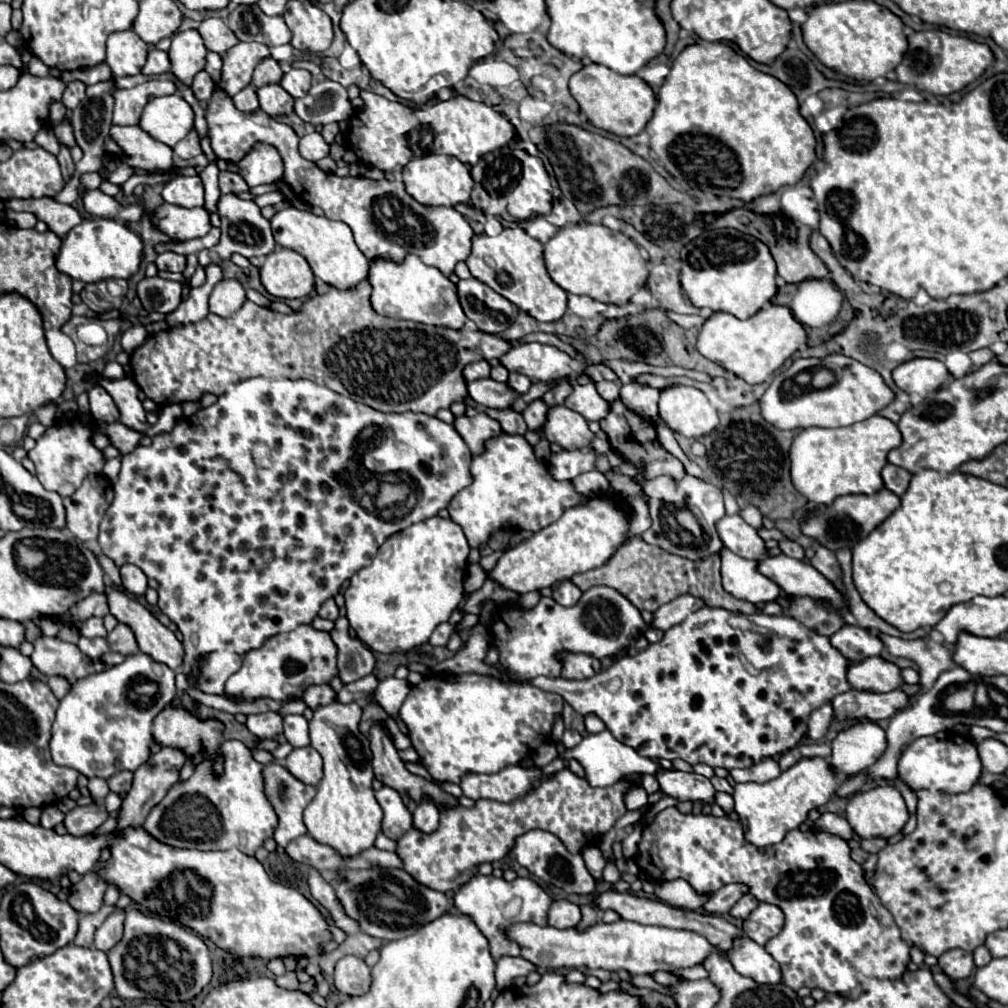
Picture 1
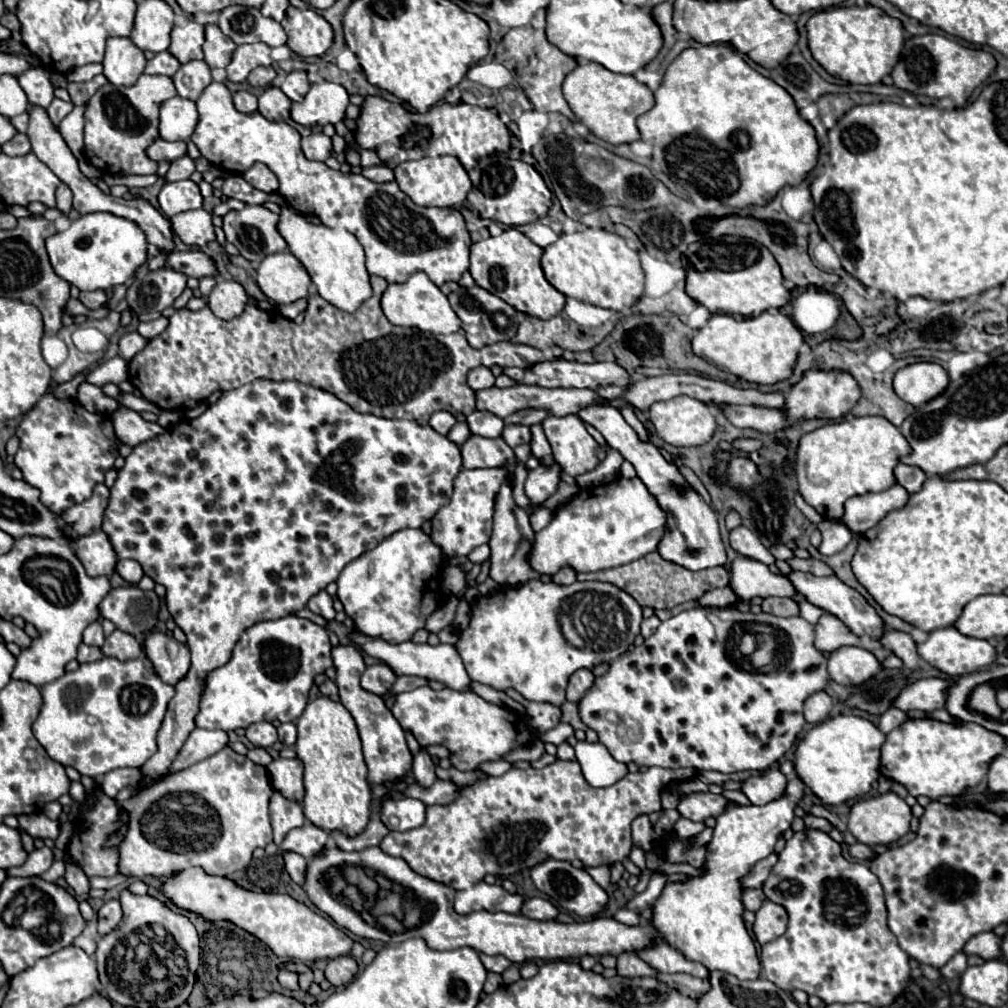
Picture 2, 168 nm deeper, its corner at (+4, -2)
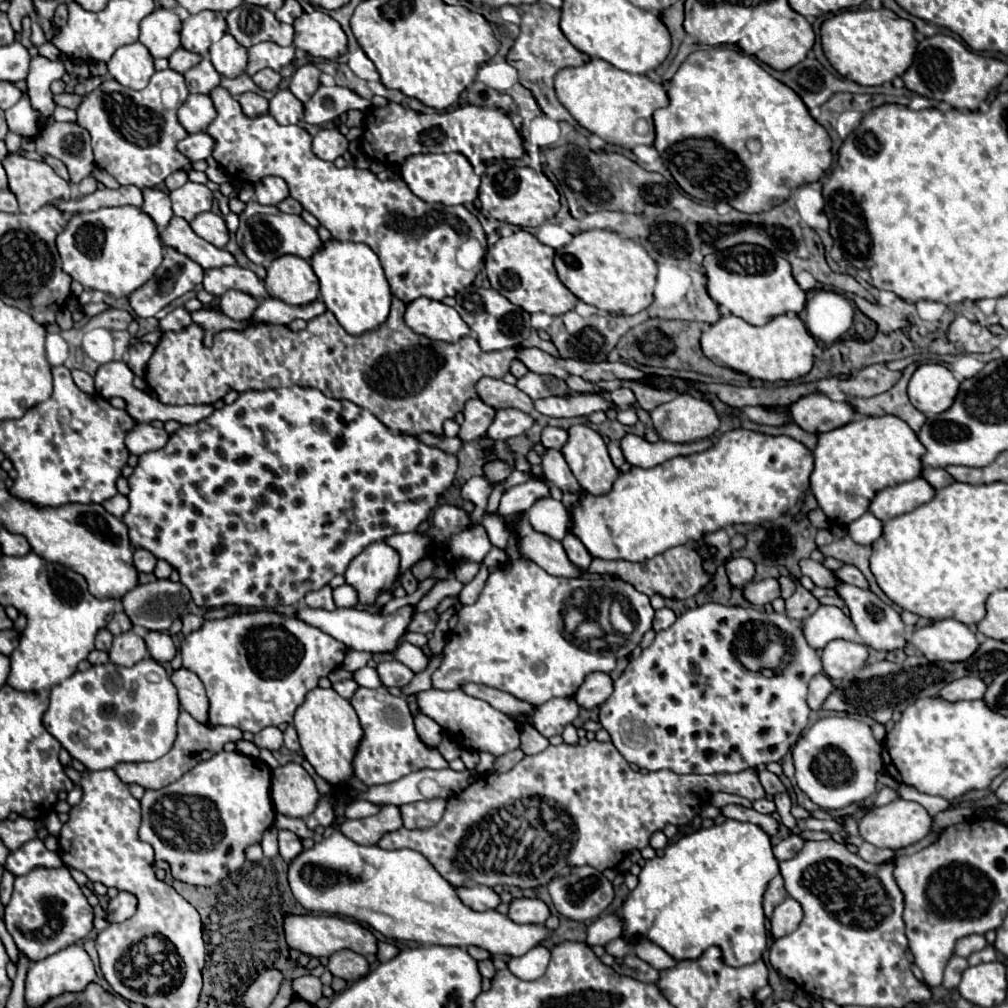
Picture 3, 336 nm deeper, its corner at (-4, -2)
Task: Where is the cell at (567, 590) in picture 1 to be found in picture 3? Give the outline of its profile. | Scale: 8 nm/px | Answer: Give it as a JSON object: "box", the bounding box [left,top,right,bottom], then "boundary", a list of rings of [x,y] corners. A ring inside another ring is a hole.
{"box":[561,531,593,571],"boundary":[[[567,531],[565,539],[563,539],[561,543],[563,543],[565,551],[567,551],[569,561],[573,561],[573,565],[577,565],[581,571],[587,571],[587,567],[589,567],[589,563],[591,563],[593,557],[591,557],[589,551],[583,547],[583,543],[581,543],[577,537],[573,537],[569,531]]]}

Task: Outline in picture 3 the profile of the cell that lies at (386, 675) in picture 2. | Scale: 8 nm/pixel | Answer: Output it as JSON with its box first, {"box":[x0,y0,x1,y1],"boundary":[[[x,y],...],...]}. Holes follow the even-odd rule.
{"box":[377,659,413,687],"boundary":[[[387,659],[377,665],[377,673],[383,687],[405,687],[413,679],[413,671],[397,659]]]}

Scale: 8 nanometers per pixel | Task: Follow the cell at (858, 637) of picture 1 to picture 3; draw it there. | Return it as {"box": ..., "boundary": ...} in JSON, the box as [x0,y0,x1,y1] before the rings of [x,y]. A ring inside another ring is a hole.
{"box":[803,605,857,651],"boundary":[[[821,605],[809,619],[803,621],[807,643],[821,651],[833,639],[857,641],[857,629],[839,607]]]}

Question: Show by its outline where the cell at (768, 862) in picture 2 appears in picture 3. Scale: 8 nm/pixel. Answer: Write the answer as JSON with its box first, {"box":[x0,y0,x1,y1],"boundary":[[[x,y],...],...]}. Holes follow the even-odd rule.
{"box":[773,835,803,861],"boundary":[[[789,835],[785,841],[781,841],[779,845],[773,847],[773,855],[777,861],[785,861],[795,857],[795,853],[803,847],[803,839],[799,839],[797,835]]]}

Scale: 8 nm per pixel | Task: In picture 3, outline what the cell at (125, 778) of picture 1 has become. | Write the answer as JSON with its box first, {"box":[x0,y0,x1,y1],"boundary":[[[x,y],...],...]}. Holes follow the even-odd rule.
{"box":[115,709,241,789],"boundary":[[[181,709],[179,721],[177,721],[177,741],[167,755],[163,755],[161,759],[151,761],[151,763],[119,763],[115,767],[115,773],[127,785],[137,783],[145,789],[163,789],[165,785],[171,785],[181,775],[185,775],[189,769],[193,769],[197,763],[201,763],[201,761],[213,757],[215,753],[219,753],[227,741],[239,741],[239,739],[241,739],[239,729],[235,729],[235,727],[209,729],[207,725],[201,725],[189,713],[185,713],[185,709]]]}

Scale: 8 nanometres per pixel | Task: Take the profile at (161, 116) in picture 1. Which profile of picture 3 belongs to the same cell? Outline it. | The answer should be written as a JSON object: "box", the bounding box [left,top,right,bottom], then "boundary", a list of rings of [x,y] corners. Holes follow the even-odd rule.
{"box":[177,95,215,133],"boundary":[[[189,95],[179,107],[177,117],[187,133],[201,133],[215,119],[215,107],[209,95]]]}

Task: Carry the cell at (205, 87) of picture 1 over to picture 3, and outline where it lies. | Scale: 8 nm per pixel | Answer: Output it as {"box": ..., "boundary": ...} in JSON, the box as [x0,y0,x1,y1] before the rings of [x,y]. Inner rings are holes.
{"box":[183,59,221,95],"boundary":[[[203,59],[201,63],[185,71],[183,77],[189,93],[201,93],[201,95],[209,95],[209,91],[221,83],[221,75],[213,69],[213,63],[209,59]]]}

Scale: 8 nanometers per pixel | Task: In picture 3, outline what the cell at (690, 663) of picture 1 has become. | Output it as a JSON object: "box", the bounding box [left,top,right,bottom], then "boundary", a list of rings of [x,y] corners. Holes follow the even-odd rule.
{"box":[599,603,821,773],"boundary":[[[705,603],[679,615],[669,629],[655,635],[655,641],[643,649],[639,657],[629,661],[623,675],[613,681],[609,701],[599,705],[599,723],[607,729],[625,761],[637,767],[649,771],[671,769],[673,773],[739,773],[741,769],[767,765],[771,761],[779,763],[785,753],[789,753],[809,723],[807,685],[821,671],[821,655],[805,641],[801,623],[791,621],[783,613]],[[749,621],[773,623],[793,637],[793,657],[779,675],[765,677],[747,671],[733,651],[727,649],[727,631]]]}

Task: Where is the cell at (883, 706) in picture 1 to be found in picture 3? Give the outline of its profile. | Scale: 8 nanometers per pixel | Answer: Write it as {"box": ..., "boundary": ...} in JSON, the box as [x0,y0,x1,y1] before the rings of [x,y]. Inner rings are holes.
{"box":[937,677,985,701],"boundary":[[[961,677],[957,681],[951,681],[945,685],[937,697],[945,697],[945,701],[971,701],[971,699],[981,699],[985,693],[985,683],[977,677]]]}

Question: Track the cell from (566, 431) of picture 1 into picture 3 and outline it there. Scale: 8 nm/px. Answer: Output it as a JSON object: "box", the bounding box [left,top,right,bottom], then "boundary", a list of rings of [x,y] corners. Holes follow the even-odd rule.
{"box":[561,425,619,493],"boundary":[[[573,425],[567,429],[569,441],[561,453],[579,485],[593,493],[607,493],[619,471],[613,467],[603,437],[589,425]]]}

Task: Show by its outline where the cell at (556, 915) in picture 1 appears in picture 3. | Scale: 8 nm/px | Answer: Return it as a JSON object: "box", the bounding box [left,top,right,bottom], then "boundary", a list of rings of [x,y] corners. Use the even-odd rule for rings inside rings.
{"box":[507,897,551,925],"boundary":[[[525,897],[525,899],[513,899],[511,907],[509,907],[509,913],[507,913],[515,923],[539,923],[543,925],[551,911],[549,907],[545,905],[545,901],[533,897]]]}

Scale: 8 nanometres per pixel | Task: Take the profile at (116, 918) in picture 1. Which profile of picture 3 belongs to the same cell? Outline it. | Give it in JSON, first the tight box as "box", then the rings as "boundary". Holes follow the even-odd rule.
{"box":[107,891,135,923],"boundary":[[[119,891],[117,897],[113,897],[109,901],[109,907],[107,907],[107,921],[109,923],[121,923],[125,919],[129,919],[133,913],[135,913],[135,897],[127,891]]]}

